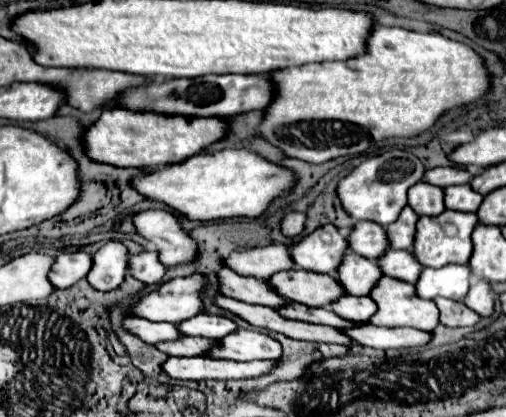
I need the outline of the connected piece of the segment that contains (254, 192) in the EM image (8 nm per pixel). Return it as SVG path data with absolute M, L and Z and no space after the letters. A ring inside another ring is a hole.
M251 150L199 152L183 162L151 168L145 176L135 176L131 186L147 200L161 202L187 220L211 222L219 218L257 218L273 198L285 196L293 186L293 172L281 168Z

